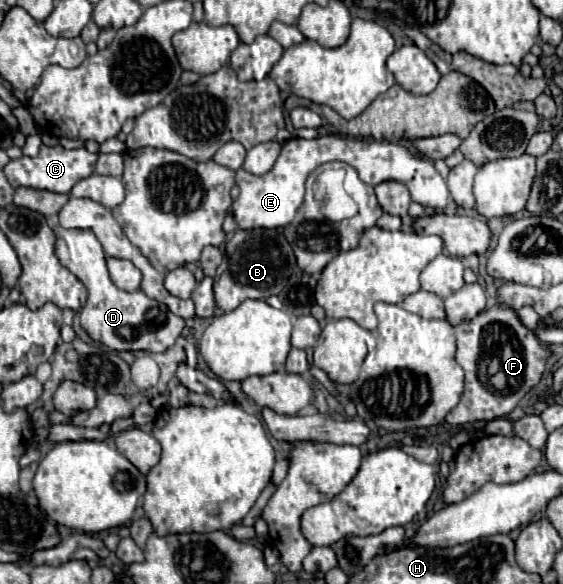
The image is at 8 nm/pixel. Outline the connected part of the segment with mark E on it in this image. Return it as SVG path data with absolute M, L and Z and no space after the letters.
M326 134L326 136L318 136L314 140L302 140L302 138L290 138L284 146L282 152L274 164L274 168L268 174L262 176L254 176L248 174L246 170L238 170L236 174L236 186L240 188L238 198L232 204L234 210L234 218L238 228L242 230L250 230L250 228L280 228L280 226L288 226L302 200L306 194L306 178L320 166L332 160L342 160L346 164L350 164L352 168L356 168L360 180L364 180L370 186L394 180L394 182L402 182L410 194L412 200L432 208L432 210L444 210L450 198L446 180L438 174L438 170L434 168L434 162L420 156L420 154L412 154L408 148L388 142L388 140L364 140L364 138L352 138L352 136L338 136L338 134Z

